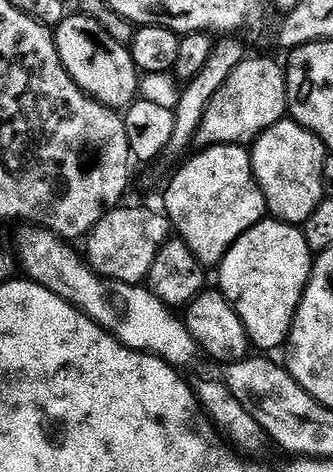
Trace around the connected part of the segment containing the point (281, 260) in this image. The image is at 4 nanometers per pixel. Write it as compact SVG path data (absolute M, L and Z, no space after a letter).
M265 219L250 227L228 249L218 266L219 292L234 307L257 350L276 349L285 344L292 320L312 274L314 254L306 243L303 228L284 221Z

